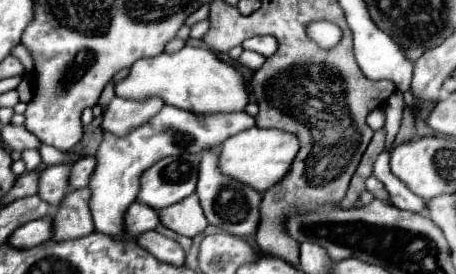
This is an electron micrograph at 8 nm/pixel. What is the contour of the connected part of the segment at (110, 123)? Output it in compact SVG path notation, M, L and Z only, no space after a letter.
M115 96L103 112L101 128L115 136L125 136L133 128L149 122L163 108L161 98L149 98L147 102L127 102Z

